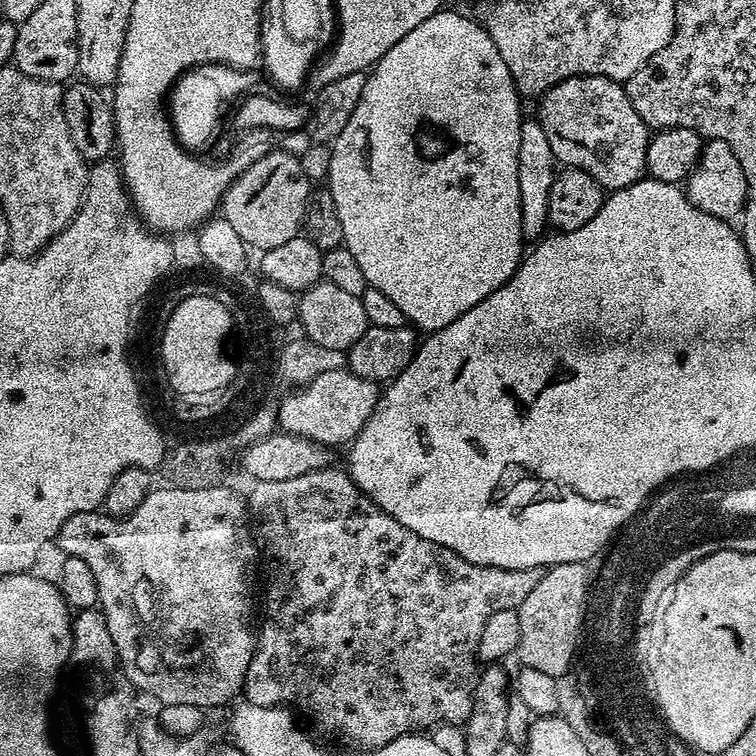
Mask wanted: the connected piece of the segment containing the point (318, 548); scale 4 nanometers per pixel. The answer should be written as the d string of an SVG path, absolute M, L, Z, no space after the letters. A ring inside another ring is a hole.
M329 466L298 474L298 478L282 478L278 482L261 480L251 485L250 512L254 517L254 528L258 533L263 555L265 552L272 563L272 581L264 596L264 621L260 624L260 632L258 628L252 660L248 663L244 679L242 692L245 697L248 695L247 703L253 708L291 705L301 717L309 716L326 735L333 736L364 754L370 754L375 748L394 742L399 736L412 734L417 730L432 730L428 728L435 724L467 725L472 713L478 675L478 638L482 638L482 630L486 627L490 614L498 614L498 610L519 609L520 604L526 602L526 594L530 594L530 590L538 586L545 569L506 570L466 562L466 558L462 558L454 550L438 542L430 542L414 534L414 530L402 526L402 522L382 510L373 497L366 495L343 467L336 467Z

